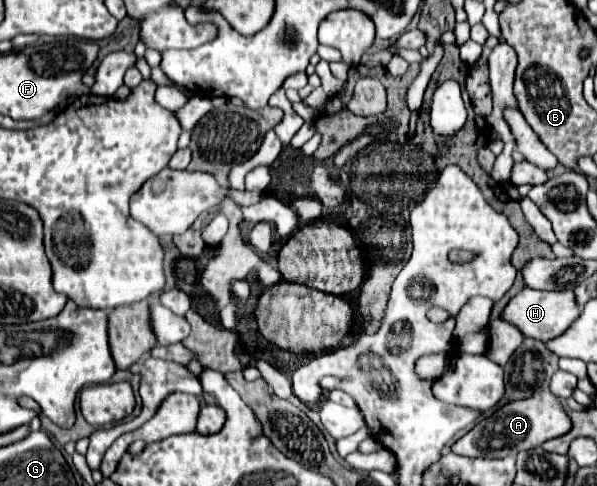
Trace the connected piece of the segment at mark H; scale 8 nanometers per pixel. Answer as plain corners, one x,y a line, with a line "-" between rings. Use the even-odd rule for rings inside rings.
529,287
519,291
501,313
501,317
517,325
521,333
525,333
527,337
537,337
539,341
551,341
563,335
579,315
581,315
581,309
575,301
573,291
535,291

